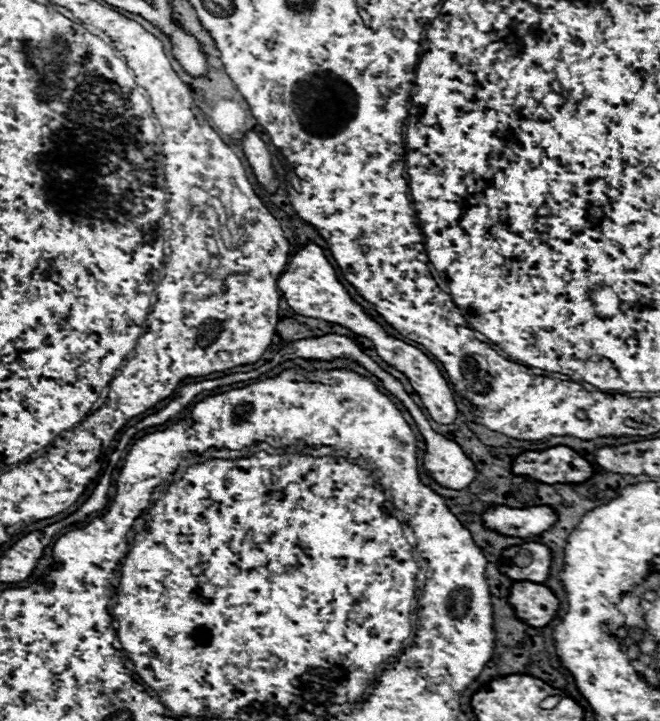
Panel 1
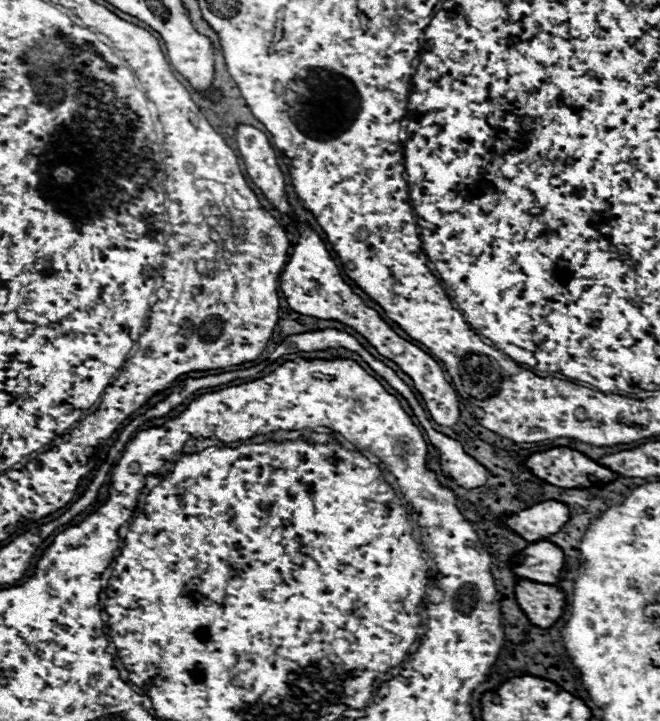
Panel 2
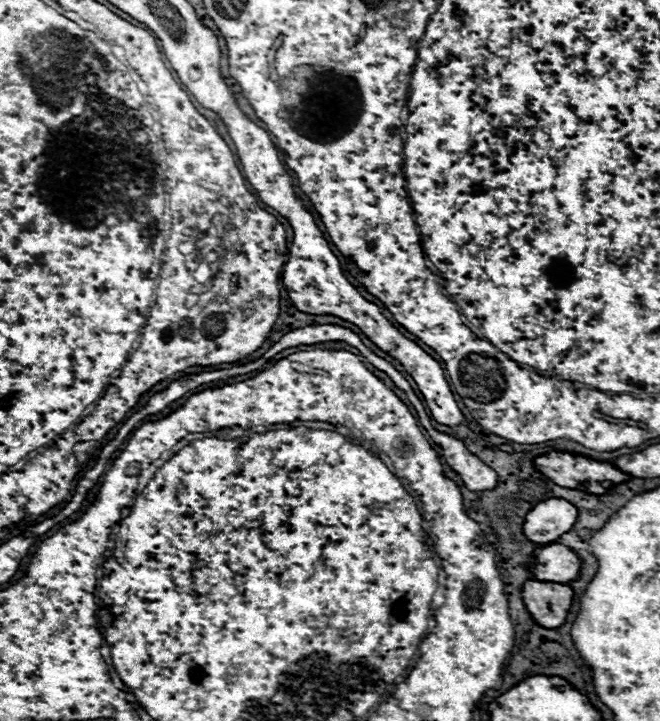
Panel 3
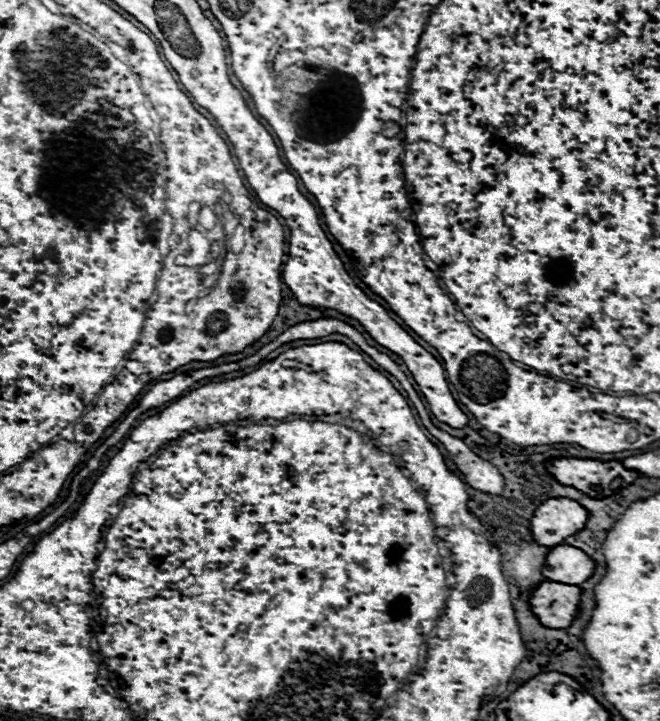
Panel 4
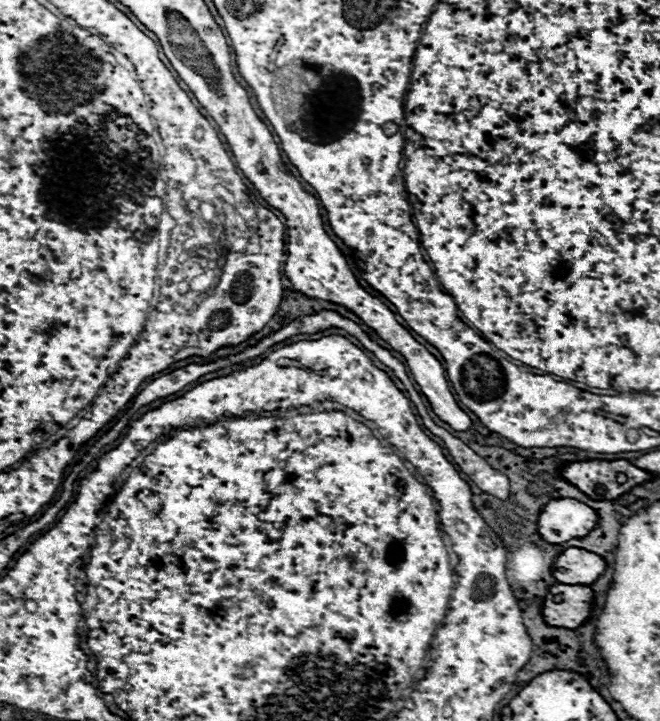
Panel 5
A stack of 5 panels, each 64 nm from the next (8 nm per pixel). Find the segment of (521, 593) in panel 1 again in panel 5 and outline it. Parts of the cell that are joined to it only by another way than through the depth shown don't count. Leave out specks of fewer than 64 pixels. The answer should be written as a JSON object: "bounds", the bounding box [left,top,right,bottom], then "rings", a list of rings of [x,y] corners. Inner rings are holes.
{"bounds":[542,584,594,628],"rings":[[[554,584],[544,598],[542,614],[550,626],[578,628],[592,612],[594,590],[588,586]]]}

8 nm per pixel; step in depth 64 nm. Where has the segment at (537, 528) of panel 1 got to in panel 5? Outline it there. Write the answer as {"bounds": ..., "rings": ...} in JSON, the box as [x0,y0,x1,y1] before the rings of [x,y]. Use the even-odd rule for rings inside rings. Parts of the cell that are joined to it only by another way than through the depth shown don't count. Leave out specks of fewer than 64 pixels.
{"bounds":[538,498,598,544],"rings":[[[574,498],[550,500],[538,518],[538,534],[546,542],[562,544],[572,538],[586,536],[594,530],[596,522],[598,512]]]}

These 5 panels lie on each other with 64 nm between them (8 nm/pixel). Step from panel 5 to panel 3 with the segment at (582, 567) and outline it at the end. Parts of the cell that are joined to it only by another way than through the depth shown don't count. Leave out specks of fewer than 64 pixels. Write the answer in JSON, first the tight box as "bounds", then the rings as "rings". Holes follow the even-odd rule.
{"bounds":[532,544,582,584],"rings":[[[562,544],[538,546],[534,554],[536,554],[536,564],[532,572],[536,580],[568,584],[580,576],[582,560],[568,546]]]}

